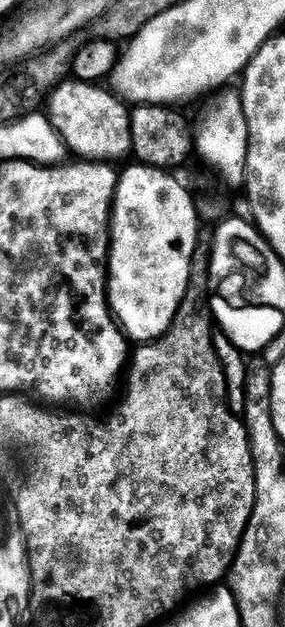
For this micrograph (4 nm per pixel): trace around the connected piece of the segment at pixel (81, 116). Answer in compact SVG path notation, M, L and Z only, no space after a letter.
M75 77L69 83L56 83L48 96L46 114L64 139L65 148L84 161L117 161L132 155L129 104L119 94L103 91L103 86L84 83Z

